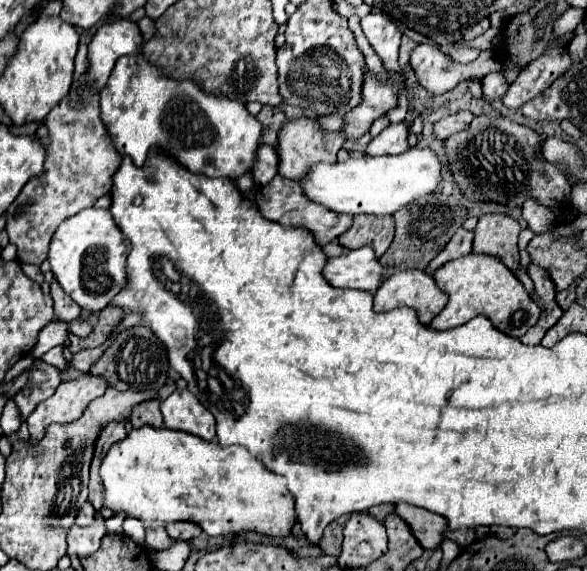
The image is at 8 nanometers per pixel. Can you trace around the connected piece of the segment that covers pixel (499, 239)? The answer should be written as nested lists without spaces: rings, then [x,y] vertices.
[[[502,213],[482,215],[474,229],[474,253],[488,253],[500,257],[504,265],[512,269],[512,273],[522,281],[524,289],[532,295],[534,283],[528,271],[520,265],[518,233],[520,233],[520,223],[510,215]]]

